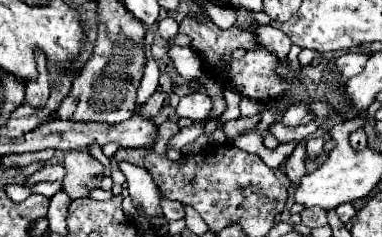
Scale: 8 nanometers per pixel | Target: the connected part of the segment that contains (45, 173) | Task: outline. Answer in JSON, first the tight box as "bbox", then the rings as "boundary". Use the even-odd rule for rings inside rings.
{"bbox":[24,165,64,189],"boundary":[[[46,165],[40,171],[36,171],[34,175],[30,175],[30,183],[24,183],[26,189],[32,189],[34,185],[42,183],[42,181],[56,181],[64,177],[64,167],[62,165]]]}

